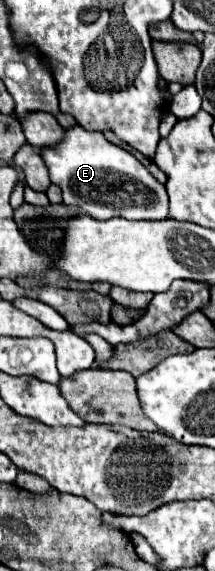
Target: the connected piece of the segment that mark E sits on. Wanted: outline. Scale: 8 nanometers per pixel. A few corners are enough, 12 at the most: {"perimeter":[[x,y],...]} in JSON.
{"perimeter":[[74,124],[40,150],[64,204],[96,220],[168,218],[164,184]]}

